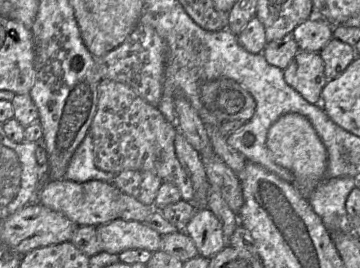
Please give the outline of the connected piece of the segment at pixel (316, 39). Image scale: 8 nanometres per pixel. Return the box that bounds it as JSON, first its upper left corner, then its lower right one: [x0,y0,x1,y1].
[292,16,333,53]

